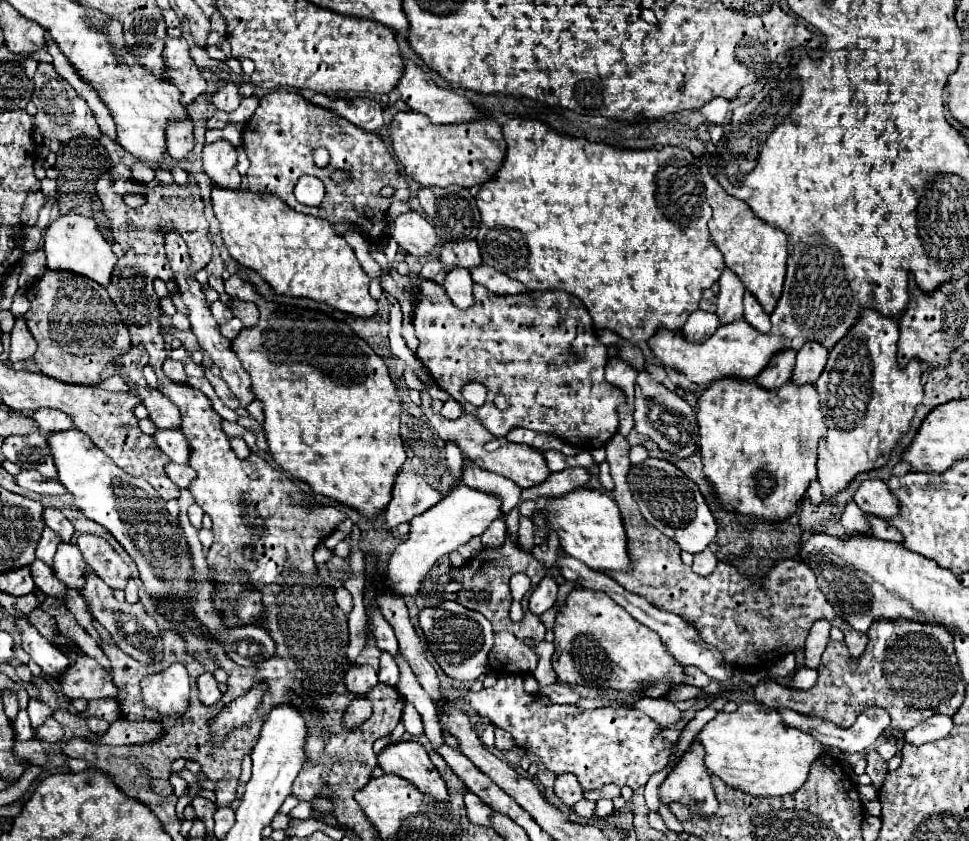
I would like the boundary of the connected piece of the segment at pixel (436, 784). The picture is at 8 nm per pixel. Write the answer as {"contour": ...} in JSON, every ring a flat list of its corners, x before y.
{"contour":[[401,741,395,745,387,745,379,757,379,767,385,773,395,773,411,781,423,795,433,797,437,801,447,801,449,789,437,767,431,763,427,751,417,741]]}

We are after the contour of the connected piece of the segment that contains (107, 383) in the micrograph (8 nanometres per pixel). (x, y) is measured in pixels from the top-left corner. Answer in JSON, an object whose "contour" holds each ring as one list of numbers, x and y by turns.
{"contour":[[109,377,109,379,105,379,103,383,97,383,97,385,93,385,93,387,105,389,105,391,127,391,127,389,129,389,123,377]]}

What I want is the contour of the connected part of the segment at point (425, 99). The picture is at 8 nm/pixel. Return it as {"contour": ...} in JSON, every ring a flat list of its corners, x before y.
{"contour":[[405,63,405,69,403,69,403,77,397,85,397,91,401,93,401,99,417,113,423,113,427,115,433,123,437,125,449,125,449,123,463,123,463,121,469,121,469,119,475,119,477,115,477,109,471,105,471,101,463,95,457,95,453,91,447,91,443,87,437,87,437,83,433,79,427,77,427,73,413,65,413,63]]}

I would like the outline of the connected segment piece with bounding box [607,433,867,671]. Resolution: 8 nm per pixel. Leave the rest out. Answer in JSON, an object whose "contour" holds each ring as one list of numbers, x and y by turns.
{"contour":[[621,433,607,443,607,463,611,465,611,477,615,483,611,497,621,509,629,537,629,553,633,557,633,573,613,577,619,585,635,595,645,597,651,605,683,617,699,633,701,641,719,649,725,661,741,671,763,671,775,659,781,659,787,653,805,651,809,629,819,619,825,619,843,631,843,641,853,657,863,655,867,633,857,633,851,625,835,615,833,607,817,587,813,571,803,561,781,559,771,565,761,579,749,579,749,575,743,575,739,567,719,561,713,573,701,577,683,565,679,545,649,525,641,515,625,481,631,463,629,443,621,437]]}

